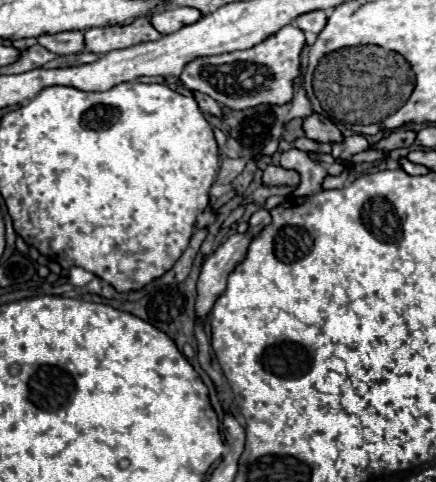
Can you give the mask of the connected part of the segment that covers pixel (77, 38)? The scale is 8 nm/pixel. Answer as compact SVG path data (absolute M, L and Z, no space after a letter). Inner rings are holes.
M76 30L44 34L38 38L38 44L54 54L80 54L84 50L84 34Z

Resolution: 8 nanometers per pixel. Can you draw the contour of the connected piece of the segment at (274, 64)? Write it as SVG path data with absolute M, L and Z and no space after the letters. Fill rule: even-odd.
M288 24L248 50L192 60L180 74L180 80L184 88L204 92L232 110L246 110L258 104L286 104L292 98L292 80L298 76L304 44L304 32Z

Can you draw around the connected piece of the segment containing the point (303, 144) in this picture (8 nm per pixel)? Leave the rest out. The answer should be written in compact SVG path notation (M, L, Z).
M298 138L296 142L294 142L294 146L298 148L298 150L304 150L304 152L330 152L330 144L320 144L320 142L314 142L314 140L310 140L310 138Z

